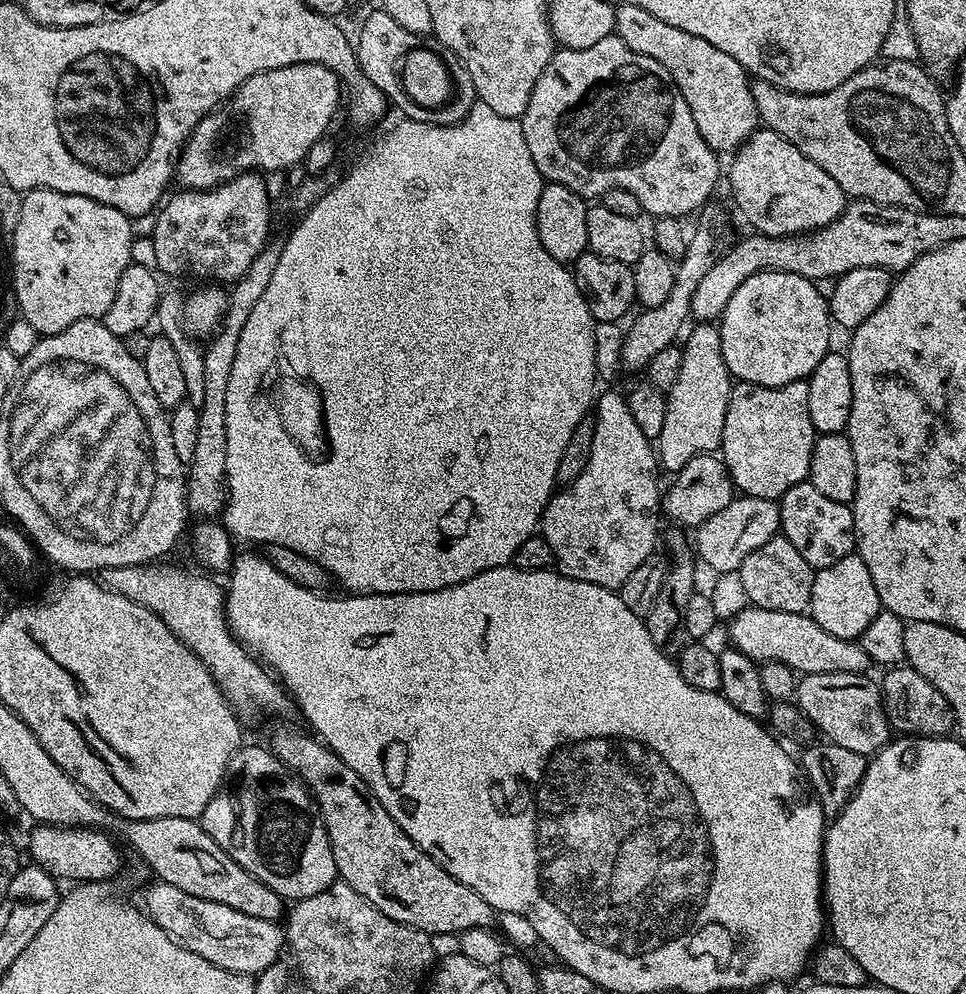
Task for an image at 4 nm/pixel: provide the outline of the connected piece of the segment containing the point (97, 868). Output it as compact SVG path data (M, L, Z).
M50 824L33 827L28 852L33 865L40 865L57 881L108 882L120 872L120 852L105 831L90 828L58 828Z

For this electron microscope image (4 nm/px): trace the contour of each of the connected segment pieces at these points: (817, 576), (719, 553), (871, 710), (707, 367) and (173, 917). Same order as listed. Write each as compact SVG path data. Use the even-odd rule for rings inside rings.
M855 554L834 562L834 566L815 569L808 607L812 620L818 622L822 630L847 640L859 638L866 626L870 626L870 622L874 622L876 615L882 611L878 590L874 590L874 578L870 578L866 562Z
M740 494L733 498L726 510L706 518L706 522L695 529L694 552L700 560L704 559L713 568L713 573L739 573L746 554L758 550L758 546L764 546L779 532L780 505L777 501Z
M839 672L838 674L801 675L796 685L794 703L800 713L808 719L809 725L821 732L825 741L846 746L846 750L854 750L854 754L871 757L889 743L888 728L890 721L884 710L884 697L879 683L871 680L871 675L858 672Z
M700 322L688 336L688 341L681 347L681 365L678 367L677 380L666 392L666 423L662 425L662 434L658 441L658 464L669 474L675 474L690 462L690 458L698 458L715 453L722 442L722 430L726 426L726 410L732 397L734 377L726 366L722 352L722 338L719 327L712 322Z
M151 882L134 899L135 907L150 917L170 939L194 954L206 958L214 966L227 972L255 977L265 972L284 950L284 929L277 921L250 918L230 906L218 902L206 902L206 898L194 898L178 886Z

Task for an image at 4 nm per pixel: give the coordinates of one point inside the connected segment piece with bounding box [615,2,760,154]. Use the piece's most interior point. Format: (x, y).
(718, 90)

